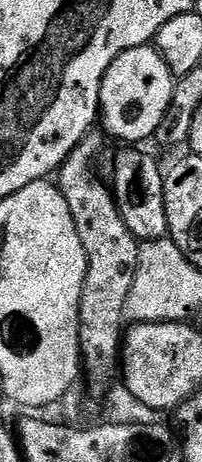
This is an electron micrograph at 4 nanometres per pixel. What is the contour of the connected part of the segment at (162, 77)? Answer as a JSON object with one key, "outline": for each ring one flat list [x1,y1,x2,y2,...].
{"outline":[[155,47,126,50,100,80,98,116,102,124,104,120,103,131,109,137,112,135,124,140,120,142,150,139,155,132,161,131,172,101,173,87,173,74]]}

